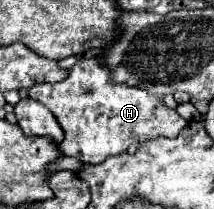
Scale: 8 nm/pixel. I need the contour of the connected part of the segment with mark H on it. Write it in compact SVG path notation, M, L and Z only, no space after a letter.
M80 57L64 81L36 85L28 91L28 97L46 105L58 119L64 131L64 141L60 143L62 153L92 165L124 153L132 143L160 135L176 137L188 125L188 121L184 121L174 109L164 105L162 97L152 97L126 83L114 83L110 69L96 57Z

